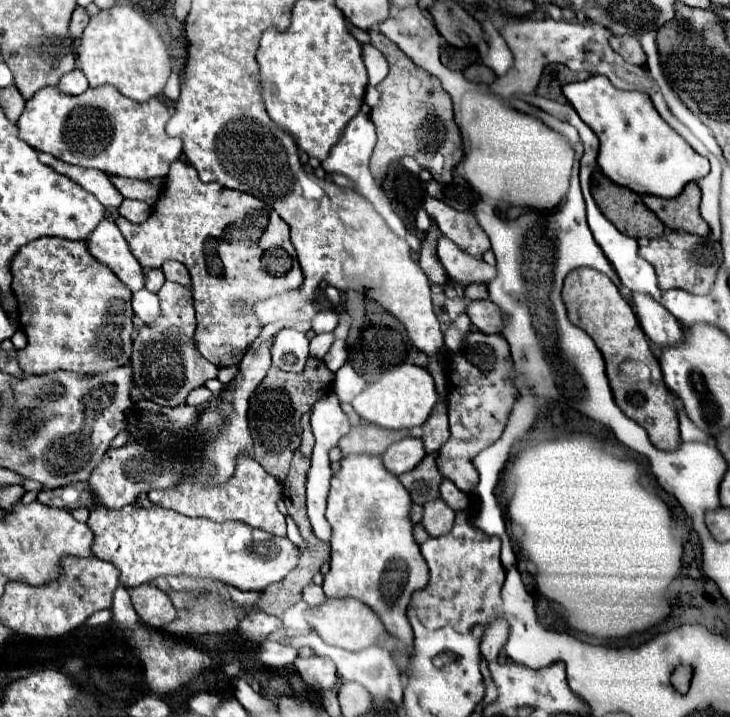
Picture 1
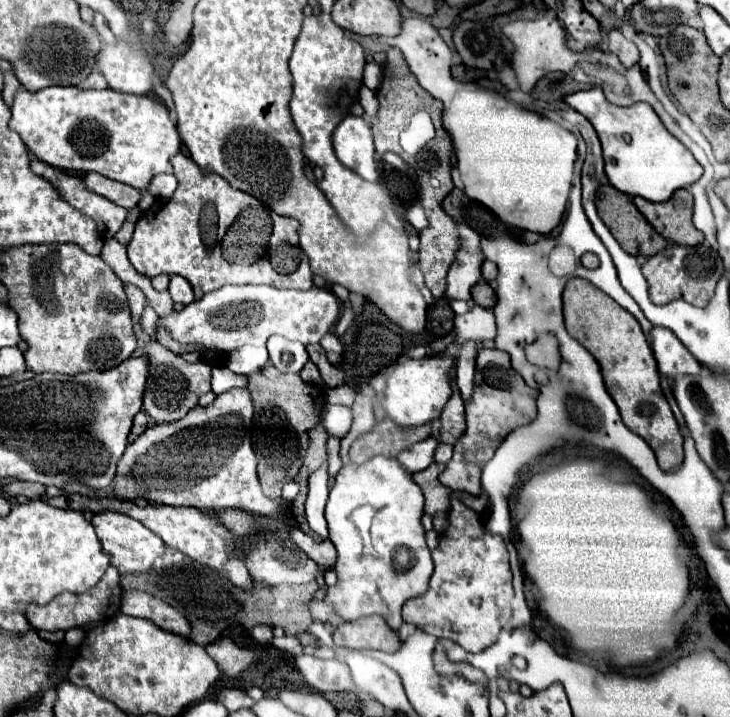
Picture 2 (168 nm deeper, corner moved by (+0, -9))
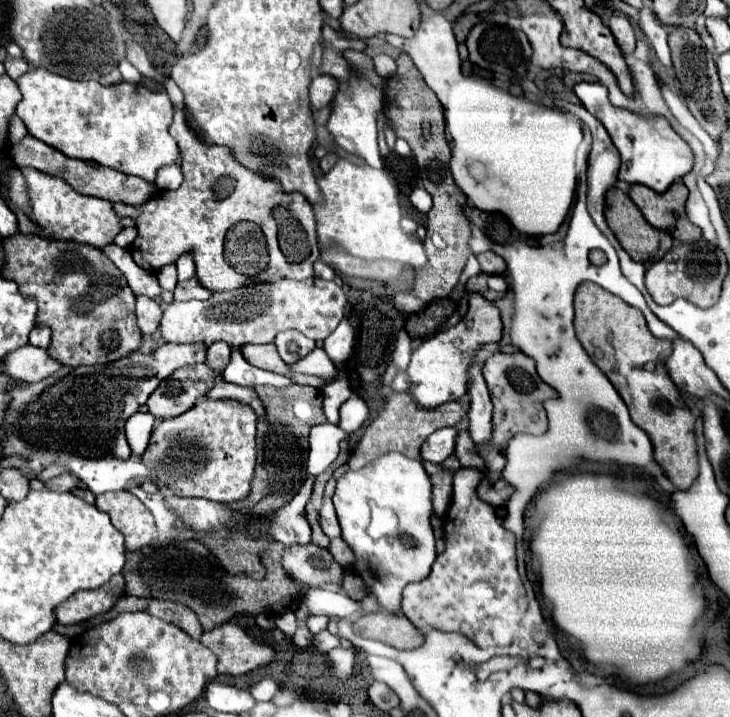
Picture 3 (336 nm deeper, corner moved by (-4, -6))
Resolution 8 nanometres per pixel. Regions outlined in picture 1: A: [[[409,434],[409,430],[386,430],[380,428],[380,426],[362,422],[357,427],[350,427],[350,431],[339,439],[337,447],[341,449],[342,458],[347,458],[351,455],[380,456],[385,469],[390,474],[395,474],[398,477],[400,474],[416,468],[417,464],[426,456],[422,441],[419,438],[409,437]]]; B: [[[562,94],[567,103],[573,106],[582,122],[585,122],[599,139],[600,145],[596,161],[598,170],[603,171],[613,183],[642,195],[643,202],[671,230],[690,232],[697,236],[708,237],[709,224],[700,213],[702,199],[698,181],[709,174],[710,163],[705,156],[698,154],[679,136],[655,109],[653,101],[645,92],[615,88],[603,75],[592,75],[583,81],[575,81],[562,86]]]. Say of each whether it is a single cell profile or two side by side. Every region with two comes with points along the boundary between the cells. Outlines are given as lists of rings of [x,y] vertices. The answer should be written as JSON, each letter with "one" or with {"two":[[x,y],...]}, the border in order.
{"A":{"two":[[408,436],[395,441],[382,456]]},"B":{"two":[[697,183],[691,181],[675,197],[642,195]]}}

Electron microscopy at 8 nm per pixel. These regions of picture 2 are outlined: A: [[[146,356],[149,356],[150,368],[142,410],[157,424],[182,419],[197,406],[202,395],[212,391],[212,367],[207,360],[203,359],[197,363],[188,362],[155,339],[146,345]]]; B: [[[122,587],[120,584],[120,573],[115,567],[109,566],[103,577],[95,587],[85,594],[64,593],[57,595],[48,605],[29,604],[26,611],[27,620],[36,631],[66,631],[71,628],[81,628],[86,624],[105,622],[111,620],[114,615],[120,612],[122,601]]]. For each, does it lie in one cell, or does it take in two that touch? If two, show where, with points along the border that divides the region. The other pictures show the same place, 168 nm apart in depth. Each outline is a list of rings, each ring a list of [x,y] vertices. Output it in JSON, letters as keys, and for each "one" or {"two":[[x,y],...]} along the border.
{"A":"one","B":"one"}

